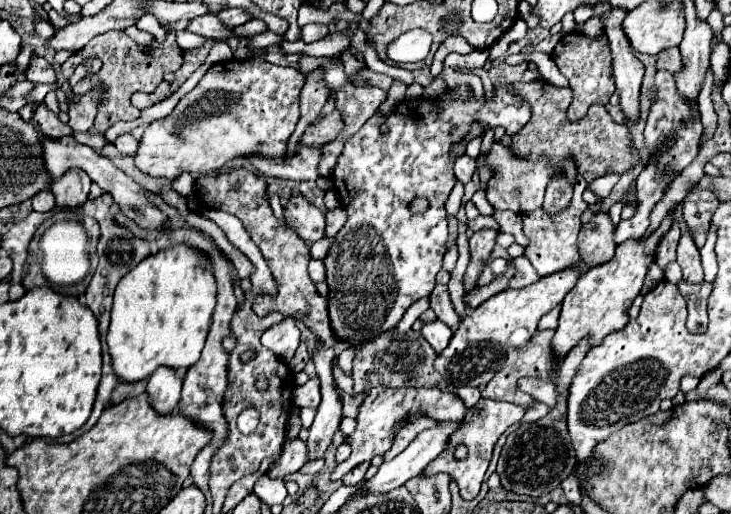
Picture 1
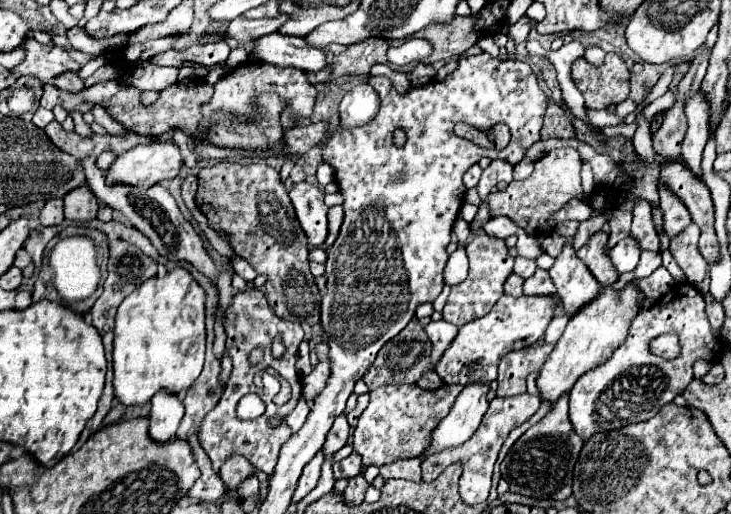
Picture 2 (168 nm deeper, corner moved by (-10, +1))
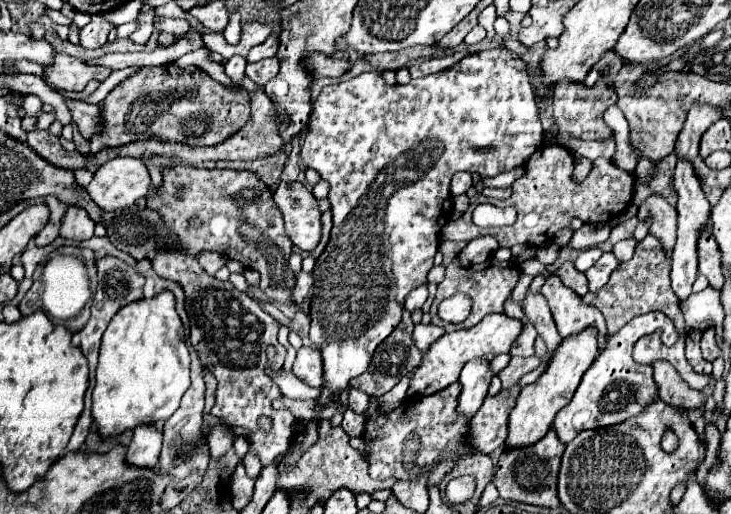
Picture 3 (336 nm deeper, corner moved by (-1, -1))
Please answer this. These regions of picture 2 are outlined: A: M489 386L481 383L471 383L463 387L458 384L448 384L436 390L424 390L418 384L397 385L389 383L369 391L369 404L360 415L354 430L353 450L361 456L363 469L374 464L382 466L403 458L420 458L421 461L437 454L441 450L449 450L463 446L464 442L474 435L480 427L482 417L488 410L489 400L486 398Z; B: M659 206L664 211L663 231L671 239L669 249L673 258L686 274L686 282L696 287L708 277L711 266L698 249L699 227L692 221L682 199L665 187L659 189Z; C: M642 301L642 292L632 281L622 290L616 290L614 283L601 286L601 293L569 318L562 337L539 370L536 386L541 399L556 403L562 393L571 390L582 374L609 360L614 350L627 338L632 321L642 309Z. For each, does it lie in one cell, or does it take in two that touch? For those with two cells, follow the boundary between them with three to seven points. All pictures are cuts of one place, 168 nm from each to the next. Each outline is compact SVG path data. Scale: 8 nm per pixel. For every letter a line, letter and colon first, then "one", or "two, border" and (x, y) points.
A: two, border (463, 387), (455, 397), (449, 412), (430, 432), (426, 447), (416, 456)
B: two, border (692, 222), (681, 231), (670, 238)
C: one

